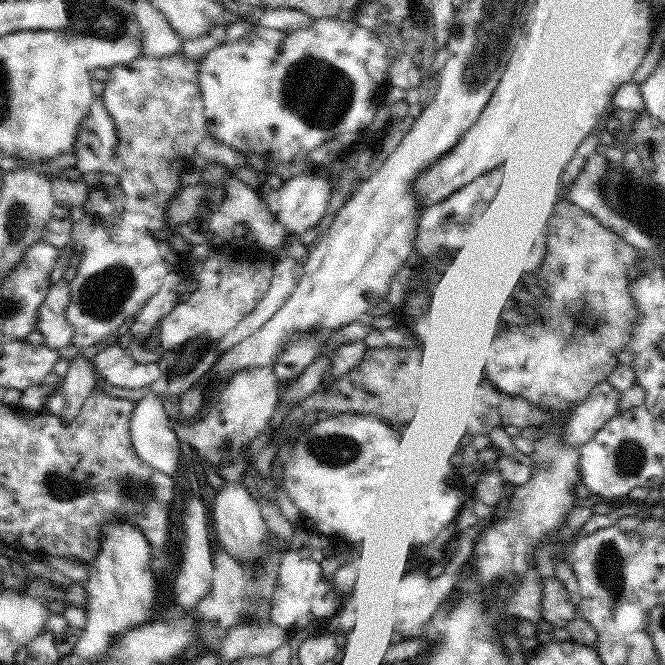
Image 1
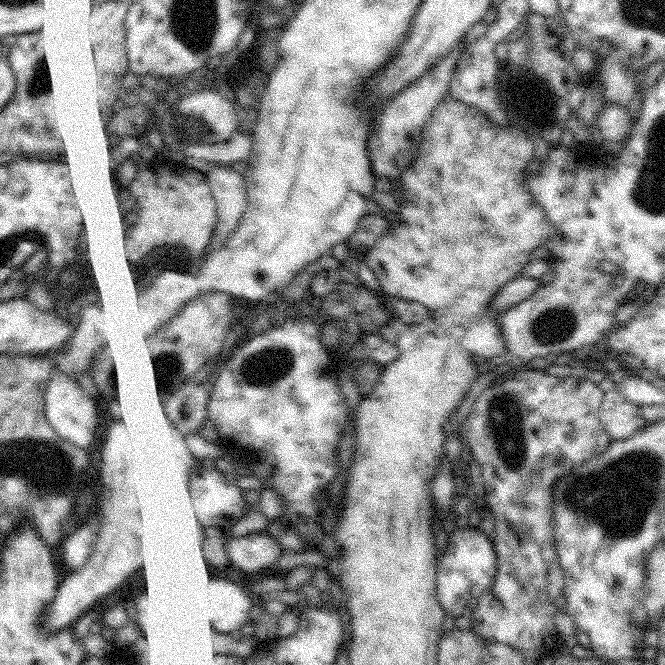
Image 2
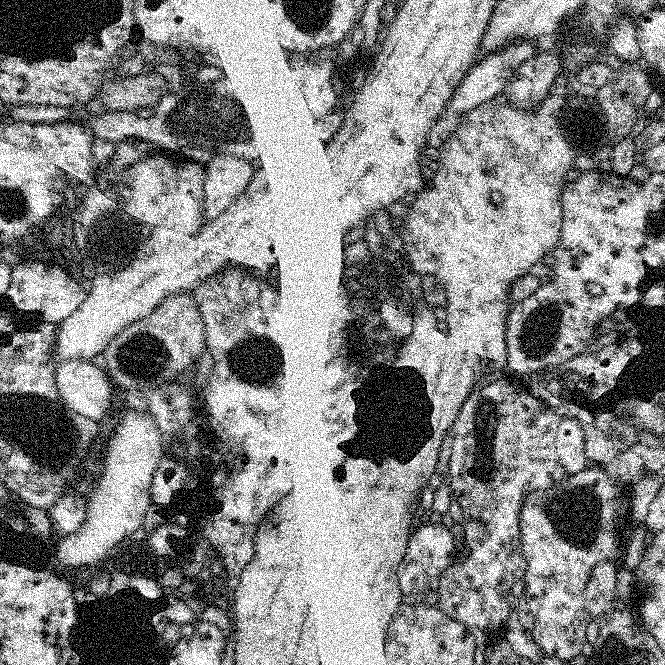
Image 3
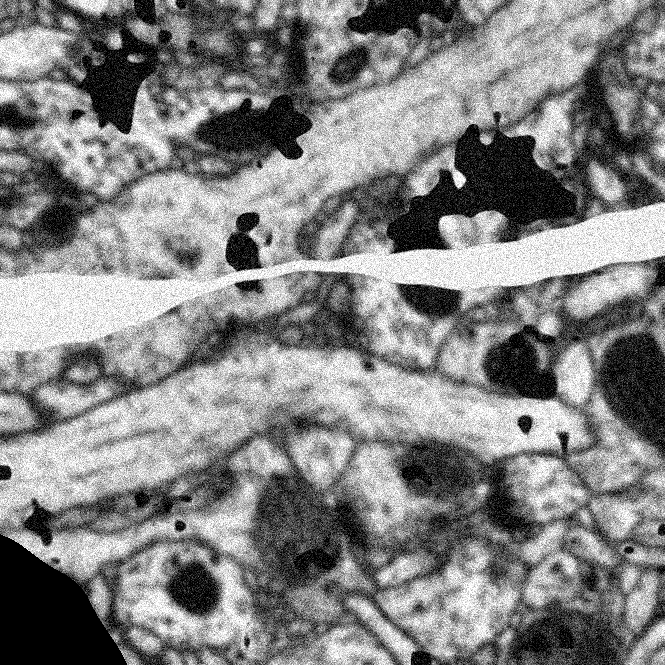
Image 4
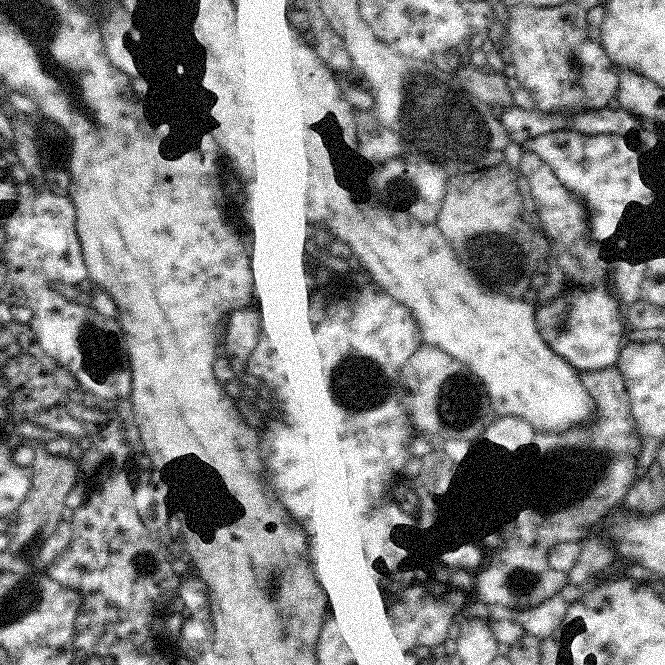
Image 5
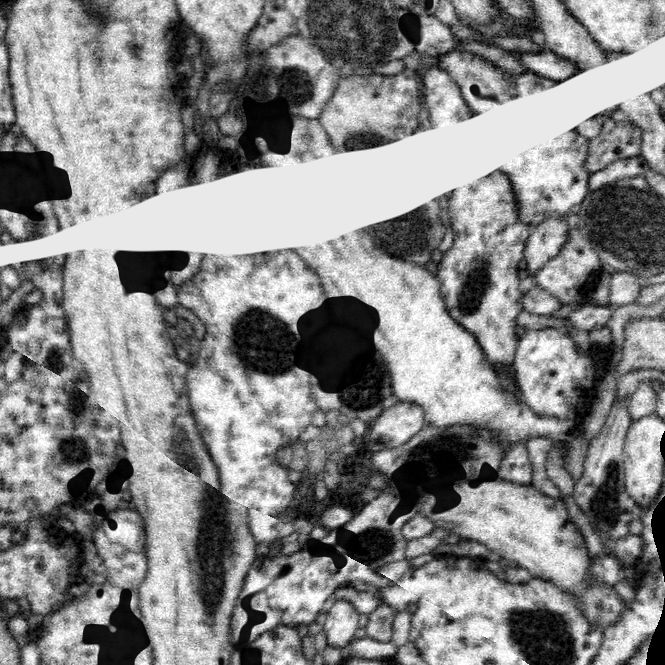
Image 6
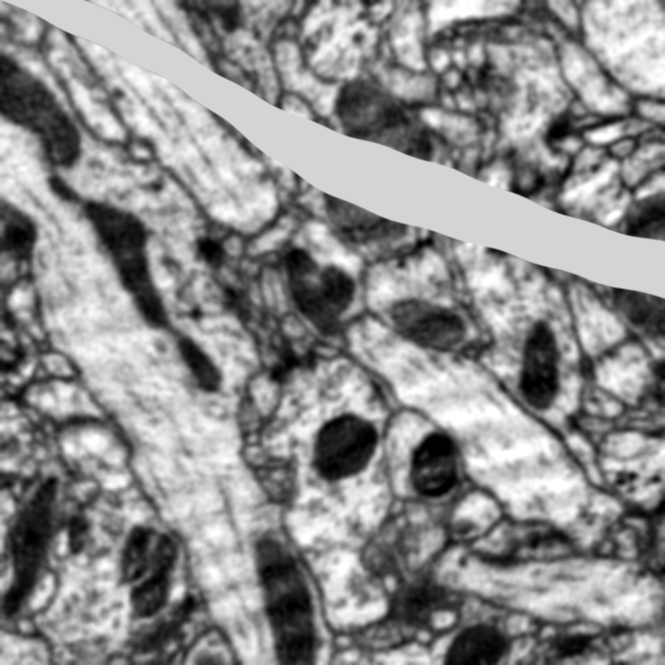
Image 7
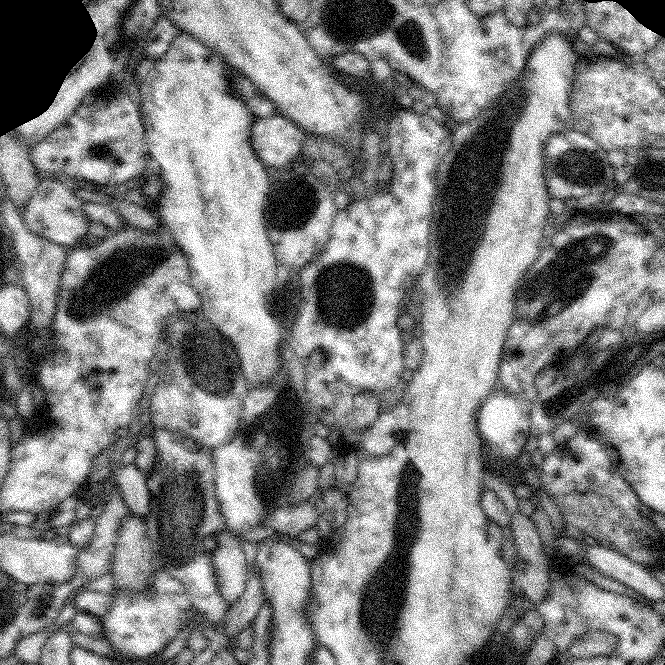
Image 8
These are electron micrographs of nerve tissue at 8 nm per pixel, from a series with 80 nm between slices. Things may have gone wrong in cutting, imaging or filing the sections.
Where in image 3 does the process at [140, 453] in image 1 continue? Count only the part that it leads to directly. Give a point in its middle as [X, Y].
[85, 391]

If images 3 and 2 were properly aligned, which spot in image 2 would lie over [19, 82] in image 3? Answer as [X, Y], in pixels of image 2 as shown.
[16, 121]

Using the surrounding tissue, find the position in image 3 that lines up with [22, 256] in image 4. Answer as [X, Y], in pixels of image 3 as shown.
[592, 77]

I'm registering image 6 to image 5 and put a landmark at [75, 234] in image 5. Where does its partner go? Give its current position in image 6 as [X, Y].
[10, 77]

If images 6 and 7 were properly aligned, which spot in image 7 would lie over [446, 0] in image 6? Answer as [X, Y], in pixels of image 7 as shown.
[480, 94]

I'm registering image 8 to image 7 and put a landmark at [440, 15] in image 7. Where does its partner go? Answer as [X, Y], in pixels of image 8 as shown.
[51, 555]

